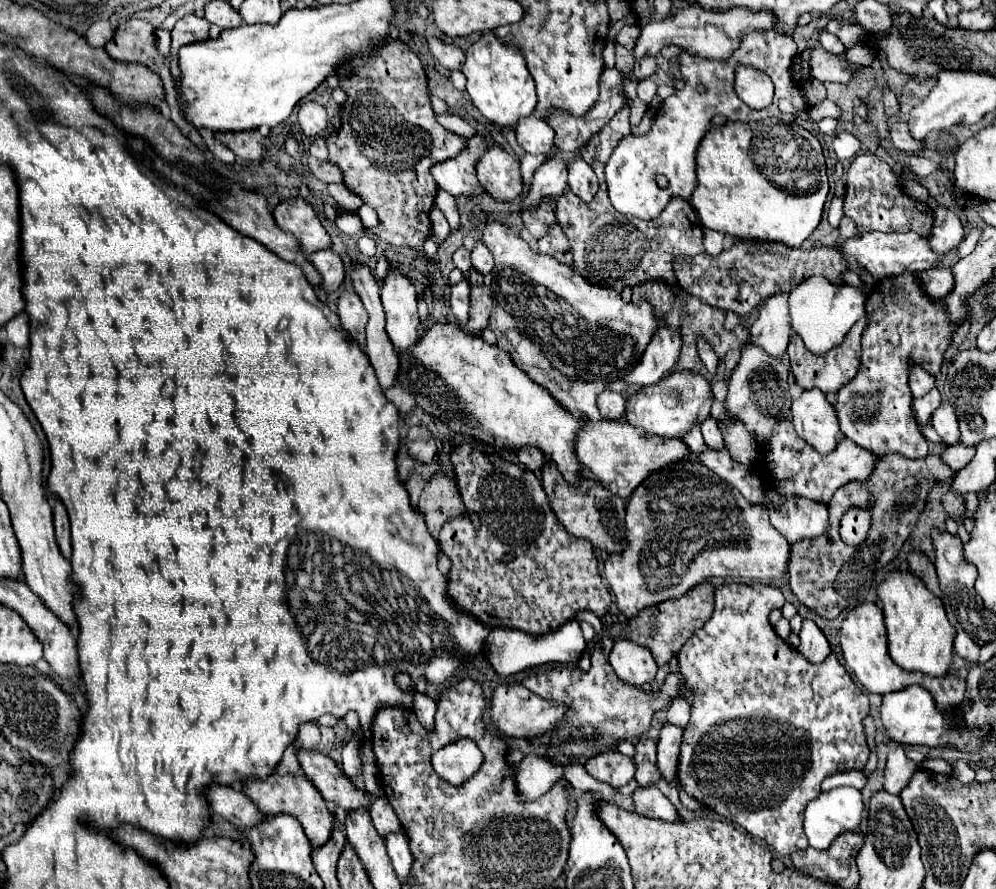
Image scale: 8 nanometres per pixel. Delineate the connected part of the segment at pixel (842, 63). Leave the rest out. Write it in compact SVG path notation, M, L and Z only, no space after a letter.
M820 44L810 48L810 76L818 82L848 82L850 80L850 64L844 58L838 58L826 52Z

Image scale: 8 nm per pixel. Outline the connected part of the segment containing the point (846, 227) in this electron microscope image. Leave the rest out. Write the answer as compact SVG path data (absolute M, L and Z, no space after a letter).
M842 218L842 222L840 222L840 236L838 236L838 240L834 242L834 248L838 250L838 252L842 252L842 244L844 244L844 240L848 240L848 238L852 238L852 236L856 236L856 232L854 232L854 222L850 220L850 218Z

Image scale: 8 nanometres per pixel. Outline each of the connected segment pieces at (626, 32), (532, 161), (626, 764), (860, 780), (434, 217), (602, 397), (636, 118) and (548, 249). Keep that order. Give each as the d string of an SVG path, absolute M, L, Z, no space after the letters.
M626 24L620 32L618 32L618 36L616 36L616 42L618 44L622 44L622 46L626 46L628 50L636 44L636 38L640 36L640 26L638 24Z
M526 154L526 156L522 158L520 170L522 170L522 184L524 184L524 186L530 186L534 170L536 170L536 168L538 168L538 164L540 164L544 158L548 158L548 156L550 156L550 154L546 154L546 156L534 156L534 154Z
M606 750L598 756L588 758L586 770L602 782L612 784L614 788L622 788L632 780L636 766L634 766L634 758L624 756L618 750Z
M848 770L848 772L840 772L840 774L834 774L834 776L828 776L824 782L822 782L822 790L832 790L832 788L838 788L838 786L852 786L852 788L858 788L862 790L866 784L866 778L862 772L858 770Z
M434 206L432 208L432 212L430 212L430 220L432 220L432 228L434 228L434 242L440 242L440 240L444 240L446 236L448 236L448 232L450 232L450 226L448 226L448 220L446 220L446 216L442 214L442 210L438 208L438 206Z
M604 390L602 394L598 394L598 410L604 418L610 420L622 420L622 412L626 410L626 400L620 392L614 390Z
M632 100L630 102L630 110L632 110L632 114L630 114L630 124L638 124L640 120L642 120L642 116L646 114L646 110L648 110L648 104L644 104L642 100Z
M552 224L548 228L548 232L538 240L538 252L540 254L550 254L556 260L560 260L562 264L572 264L572 248L570 242L566 240L566 234L562 232L562 228L558 224Z

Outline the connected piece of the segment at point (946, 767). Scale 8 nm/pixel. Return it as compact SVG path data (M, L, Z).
M926 758L922 764L922 768L930 770L930 772L938 772L938 774L952 774L952 766L944 760L944 758Z

